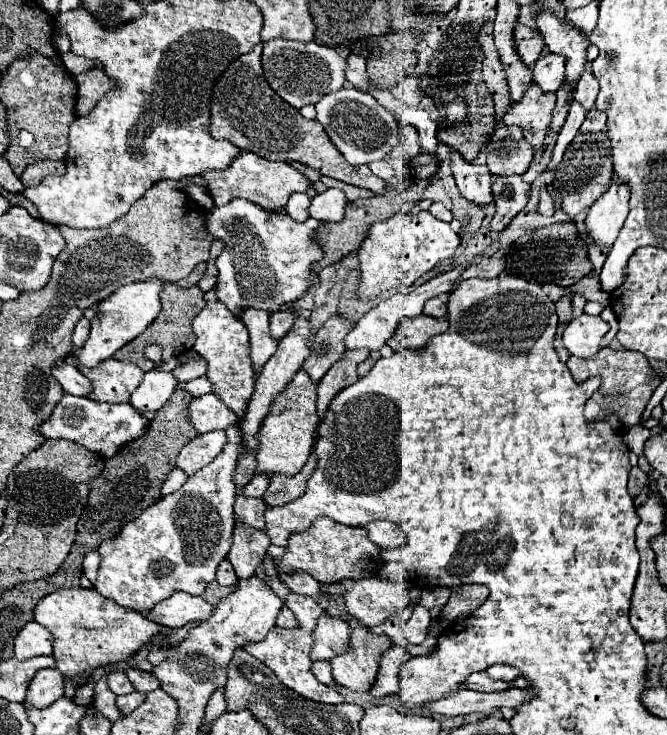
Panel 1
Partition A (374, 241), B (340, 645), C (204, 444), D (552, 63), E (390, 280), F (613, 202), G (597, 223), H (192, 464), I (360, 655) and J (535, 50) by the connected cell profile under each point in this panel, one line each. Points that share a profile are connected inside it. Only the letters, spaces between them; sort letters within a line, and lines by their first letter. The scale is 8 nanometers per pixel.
A E
B
C H
D
F G
I
J

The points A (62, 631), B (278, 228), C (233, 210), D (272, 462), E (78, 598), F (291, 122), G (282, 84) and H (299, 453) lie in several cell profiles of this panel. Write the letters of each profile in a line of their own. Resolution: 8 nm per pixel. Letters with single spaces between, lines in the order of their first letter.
A E
B C
D H
F
G

